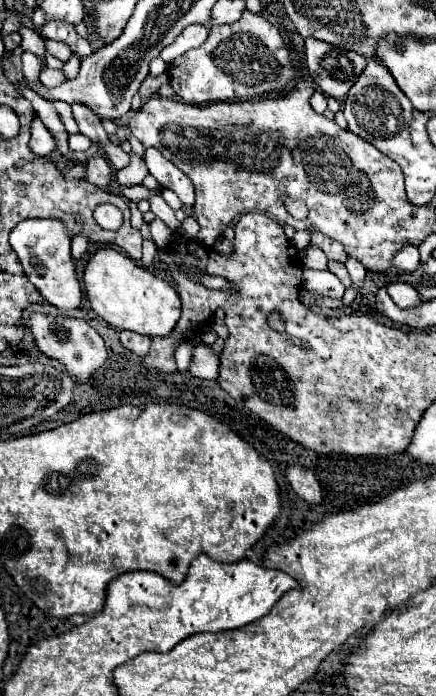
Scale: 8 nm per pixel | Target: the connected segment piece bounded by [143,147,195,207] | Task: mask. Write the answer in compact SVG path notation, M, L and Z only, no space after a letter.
M149 147L143 155L149 173L165 187L171 189L185 207L193 207L195 203L195 191L191 179L183 175L171 161L167 161L161 152L154 147Z

